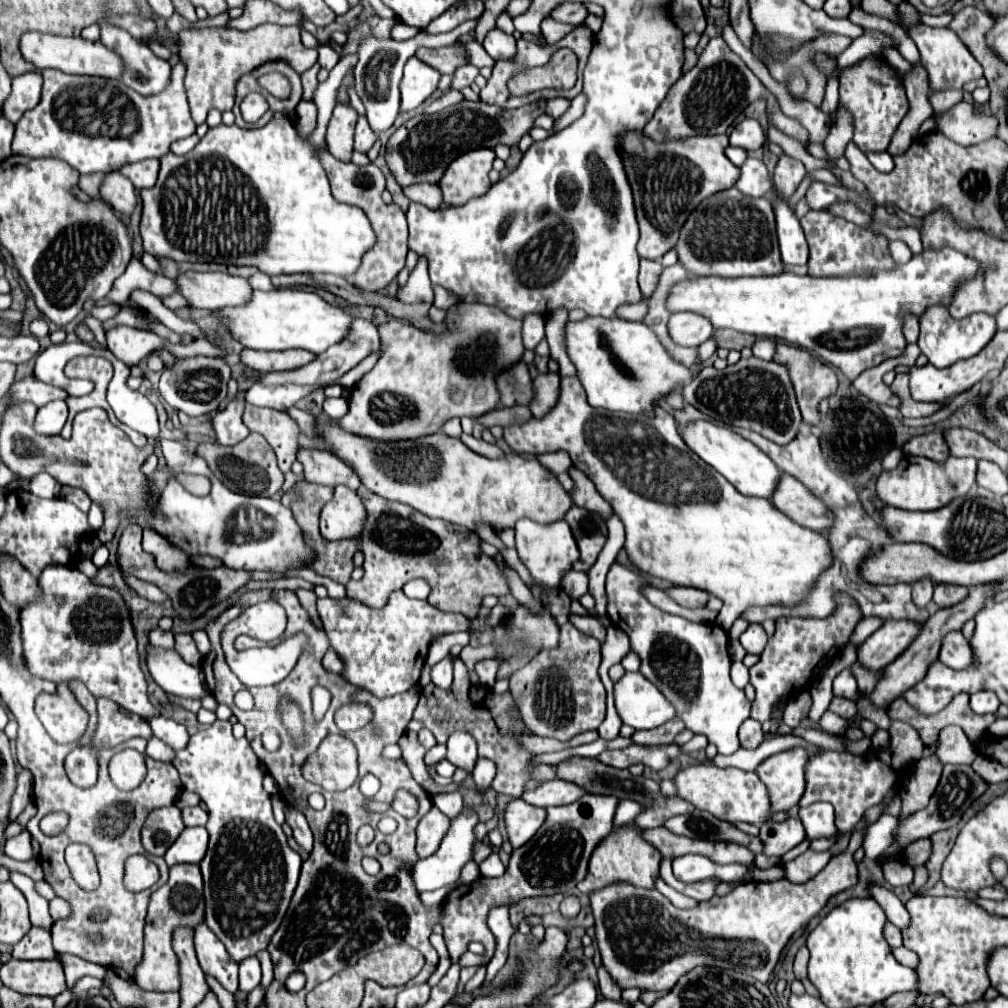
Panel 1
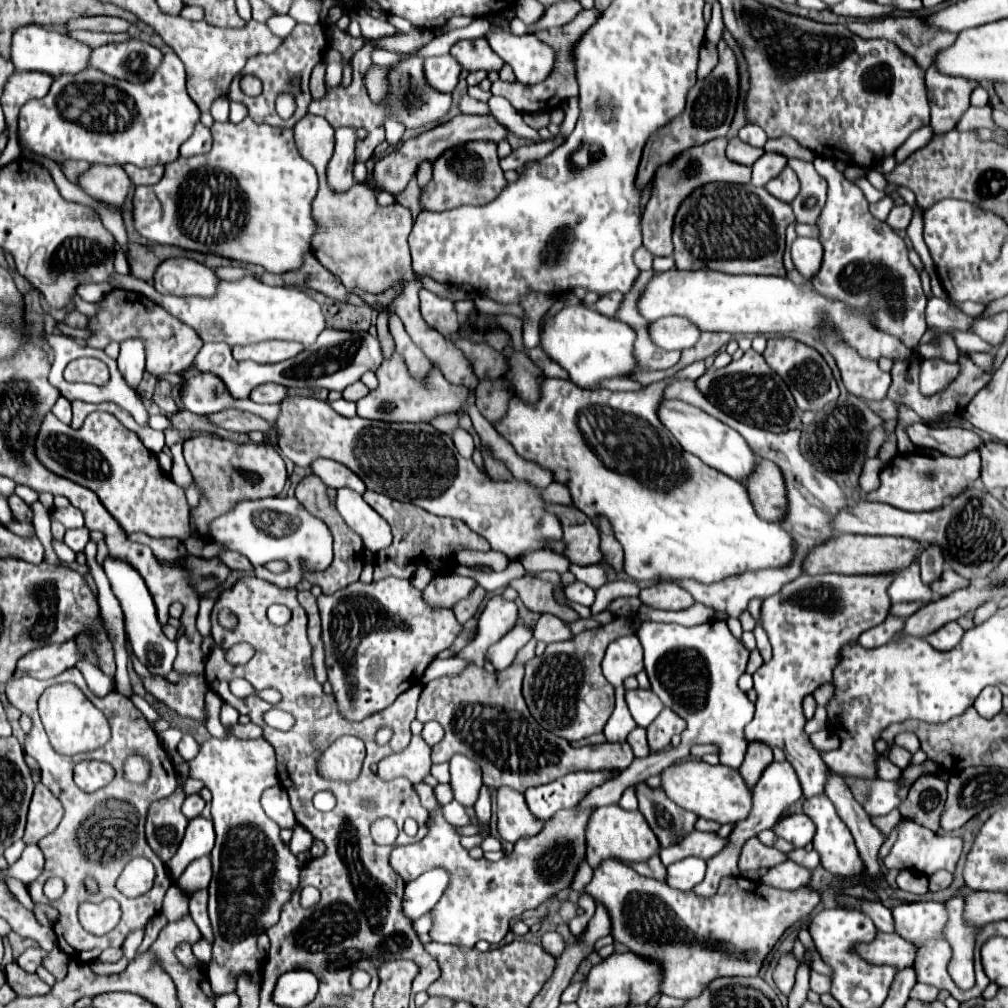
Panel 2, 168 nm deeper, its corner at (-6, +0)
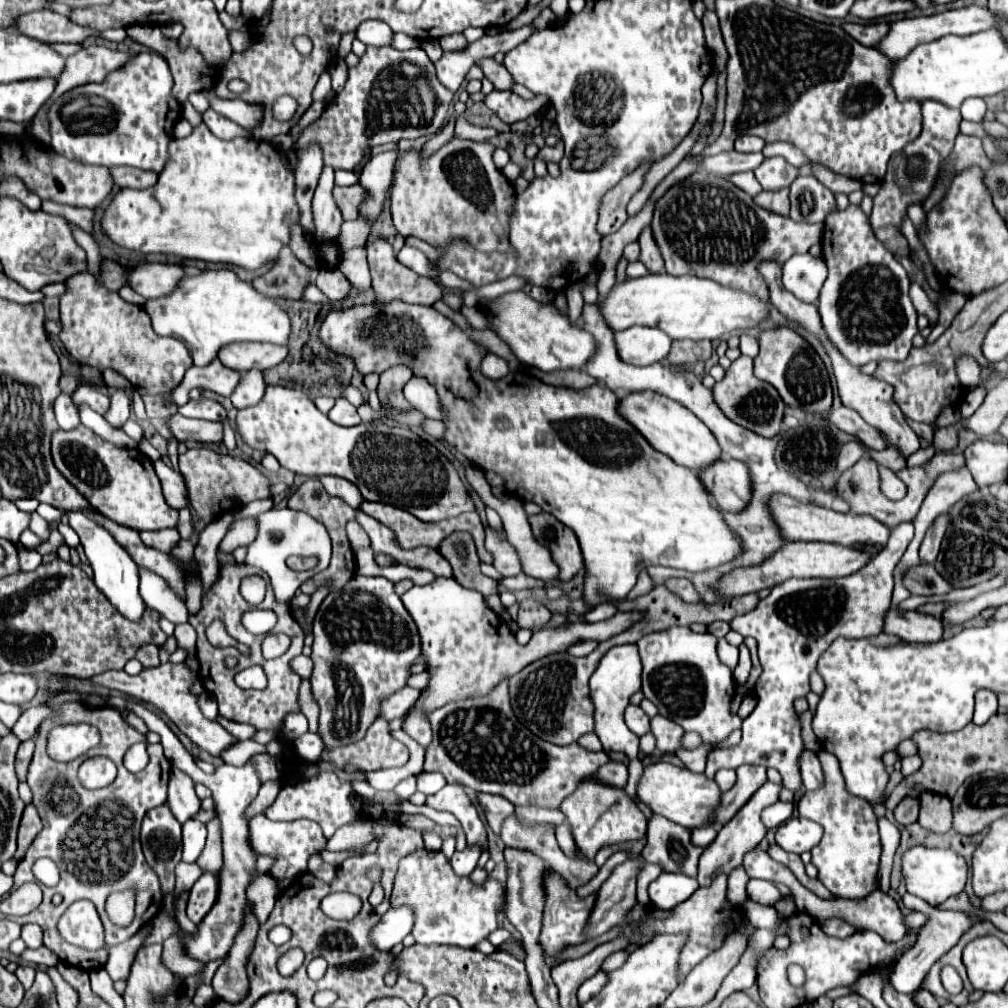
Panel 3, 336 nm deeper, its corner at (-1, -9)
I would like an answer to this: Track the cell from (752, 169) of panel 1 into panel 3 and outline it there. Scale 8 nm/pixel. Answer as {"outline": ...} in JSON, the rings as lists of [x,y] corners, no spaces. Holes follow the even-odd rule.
{"outline":[[[770,157],[764,159],[762,165],[754,171],[758,183],[766,189],[766,191],[778,191],[788,187],[796,177],[796,167],[792,167],[790,163],[786,163],[784,157]]]}

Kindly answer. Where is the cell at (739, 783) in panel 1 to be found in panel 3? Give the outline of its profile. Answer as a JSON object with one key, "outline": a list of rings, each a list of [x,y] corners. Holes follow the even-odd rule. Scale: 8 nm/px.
{"outline":[[[650,763],[644,767],[644,773],[636,785],[636,797],[644,805],[648,805],[656,815],[662,815],[682,827],[706,827],[710,823],[712,811],[718,803],[720,791],[712,779],[704,775],[696,775],[686,767],[676,767],[672,763]]]}

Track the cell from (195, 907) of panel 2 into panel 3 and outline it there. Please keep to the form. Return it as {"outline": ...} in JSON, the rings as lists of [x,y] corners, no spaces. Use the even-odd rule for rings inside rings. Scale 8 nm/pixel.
{"outline":[[[206,871],[190,889],[190,899],[188,899],[188,917],[194,923],[200,923],[204,915],[212,909],[218,897],[218,873]]]}

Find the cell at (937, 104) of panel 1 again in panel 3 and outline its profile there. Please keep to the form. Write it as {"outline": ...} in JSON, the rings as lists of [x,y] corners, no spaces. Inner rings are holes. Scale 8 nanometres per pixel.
{"outline":[[[962,121],[960,123],[960,133],[964,135],[974,135],[974,137],[984,137],[984,129],[980,123],[970,123],[970,121]]]}

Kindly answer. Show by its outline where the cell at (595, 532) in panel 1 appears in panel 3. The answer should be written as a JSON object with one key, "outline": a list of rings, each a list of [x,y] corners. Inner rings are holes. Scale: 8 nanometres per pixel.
{"outline":[[[538,513],[528,517],[528,523],[532,527],[534,539],[540,545],[546,545],[554,563],[558,565],[558,579],[556,581],[570,581],[578,569],[584,567],[582,551],[578,545],[578,539],[570,527],[560,523],[550,513]]]}

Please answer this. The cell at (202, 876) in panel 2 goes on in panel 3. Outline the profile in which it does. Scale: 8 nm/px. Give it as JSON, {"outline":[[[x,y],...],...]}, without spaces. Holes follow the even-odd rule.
{"outline":[[[212,817],[206,823],[206,827],[208,827],[208,841],[196,863],[204,871],[220,871],[222,869],[222,837],[220,837],[220,833],[222,831],[220,831],[218,817]]]}

